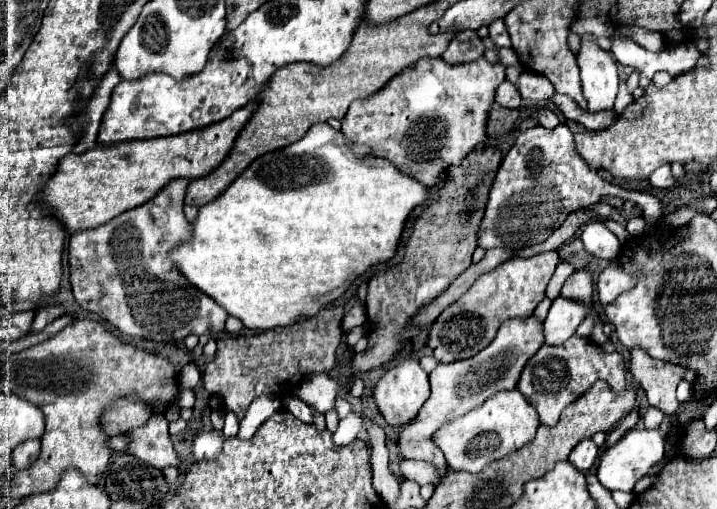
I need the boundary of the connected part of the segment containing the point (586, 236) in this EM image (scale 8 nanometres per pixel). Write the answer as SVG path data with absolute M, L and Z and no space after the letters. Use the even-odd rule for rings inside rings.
M601 221L589 223L589 225L583 229L581 239L583 239L585 249L587 249L589 253L593 253L595 257L613 261L613 259L619 255L619 249L621 249L619 239L617 239Z

